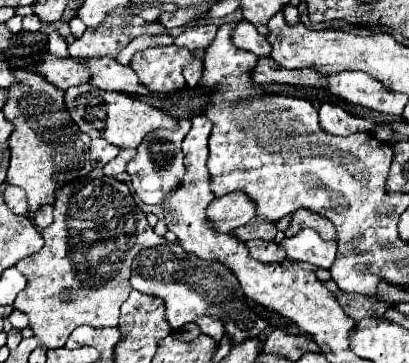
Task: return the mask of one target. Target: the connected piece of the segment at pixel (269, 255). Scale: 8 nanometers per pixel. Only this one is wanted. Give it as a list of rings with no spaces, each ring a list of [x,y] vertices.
[[[253,240],[253,242],[247,242],[247,250],[249,250],[249,256],[259,262],[283,262],[285,260],[283,246],[275,242]]]

